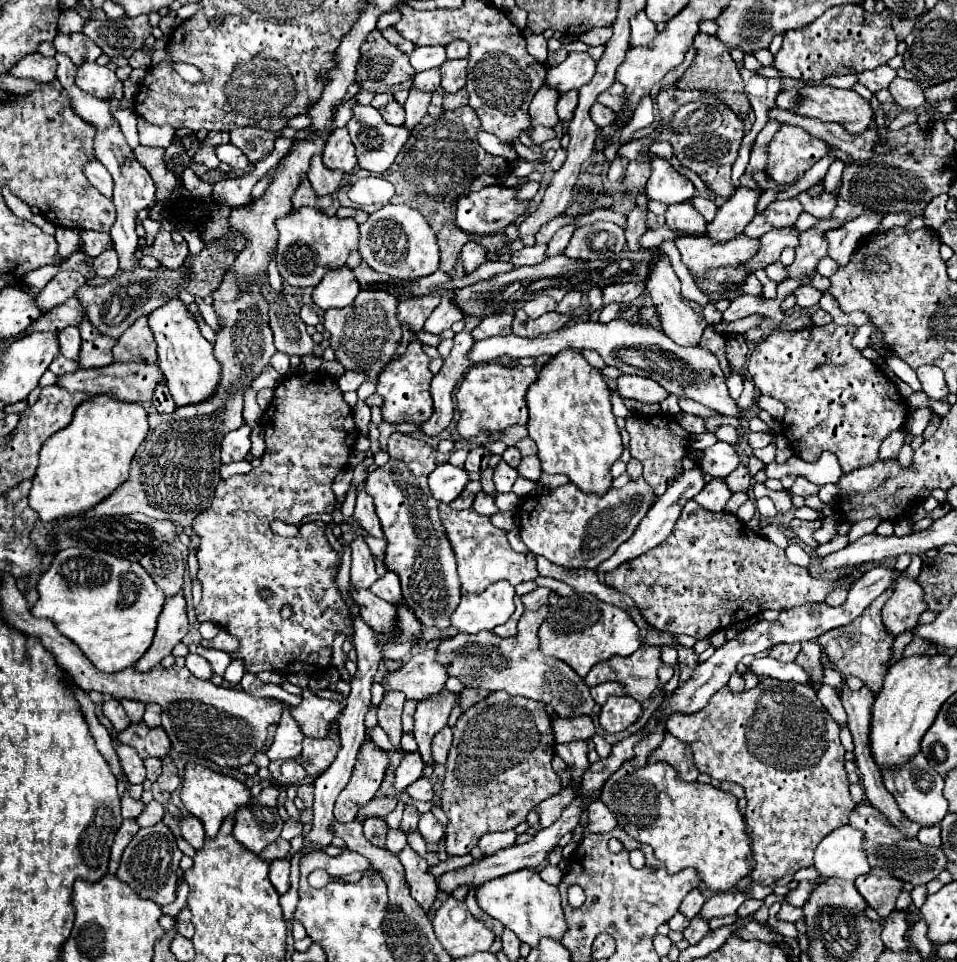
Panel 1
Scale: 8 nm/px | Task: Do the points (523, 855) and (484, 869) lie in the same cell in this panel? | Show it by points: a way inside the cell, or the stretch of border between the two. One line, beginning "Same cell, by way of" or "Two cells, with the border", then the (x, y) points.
Same cell, by way of (485, 865)

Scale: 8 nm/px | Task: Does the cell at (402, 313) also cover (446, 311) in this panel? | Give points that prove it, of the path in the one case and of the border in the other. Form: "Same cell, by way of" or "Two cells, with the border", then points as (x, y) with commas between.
Two cells, with the border (424, 328), (427, 318), (429, 318), (429, 316), (435, 311), (435, 308), (437, 308), (437, 306), (441, 303), (442, 293)

